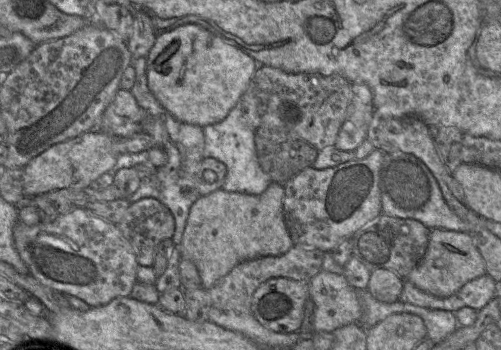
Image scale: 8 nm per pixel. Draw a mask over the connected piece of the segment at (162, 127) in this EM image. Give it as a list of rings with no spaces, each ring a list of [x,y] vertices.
[[[140,57],[132,62],[136,70],[136,77],[131,93],[138,105],[145,111],[143,132],[153,137],[156,147],[162,148],[167,154],[167,162],[159,168],[157,175],[150,181],[142,181],[136,192],[127,200],[130,204],[142,198],[155,198],[165,205],[172,213],[175,220],[175,232],[172,242],[179,246],[186,227],[189,211],[199,199],[197,191],[197,175],[202,160],[204,159],[204,131],[195,125],[180,122],[166,111],[148,87],[147,57]]]

